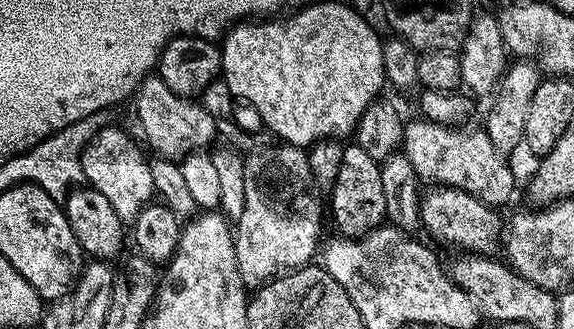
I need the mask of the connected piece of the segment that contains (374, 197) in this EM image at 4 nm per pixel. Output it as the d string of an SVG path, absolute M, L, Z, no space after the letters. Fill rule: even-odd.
M356 144L347 145L343 149L340 170L336 172L336 180L329 187L328 194L329 217L330 214L334 217L338 225L337 233L343 238L361 238L375 226L381 226L387 221L380 164Z

